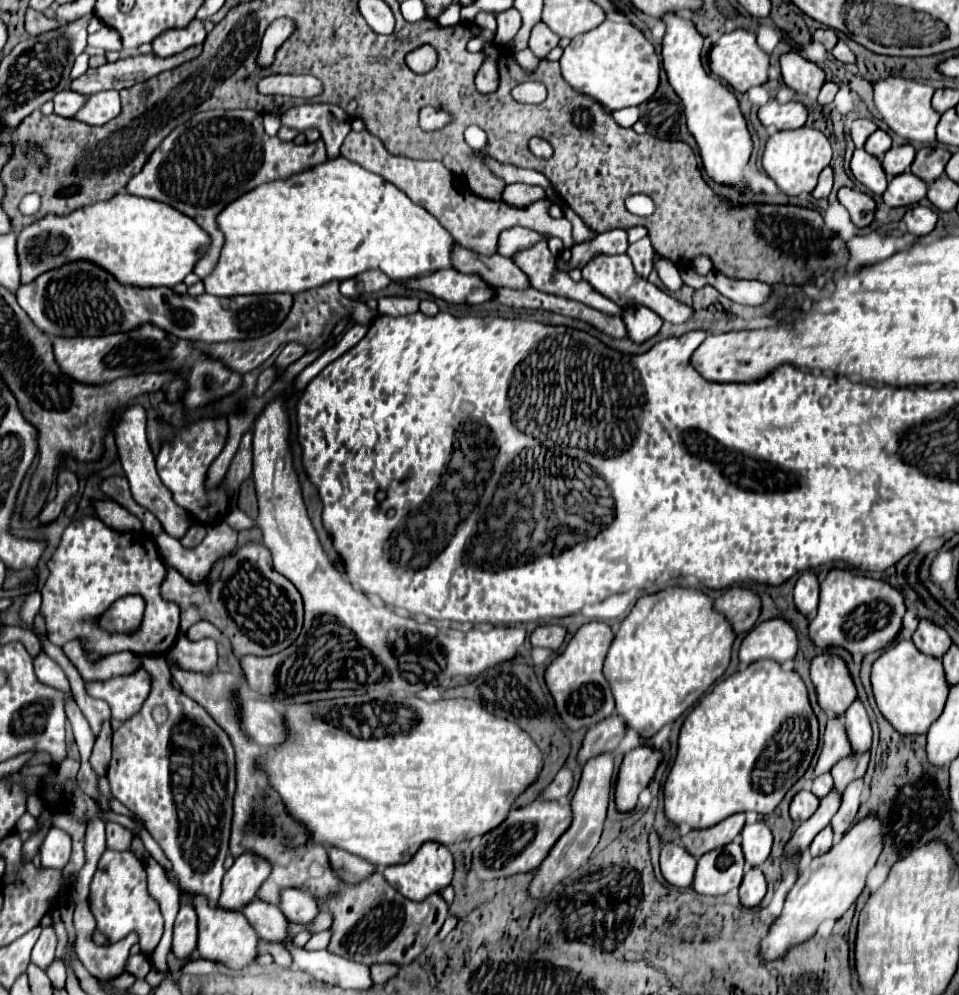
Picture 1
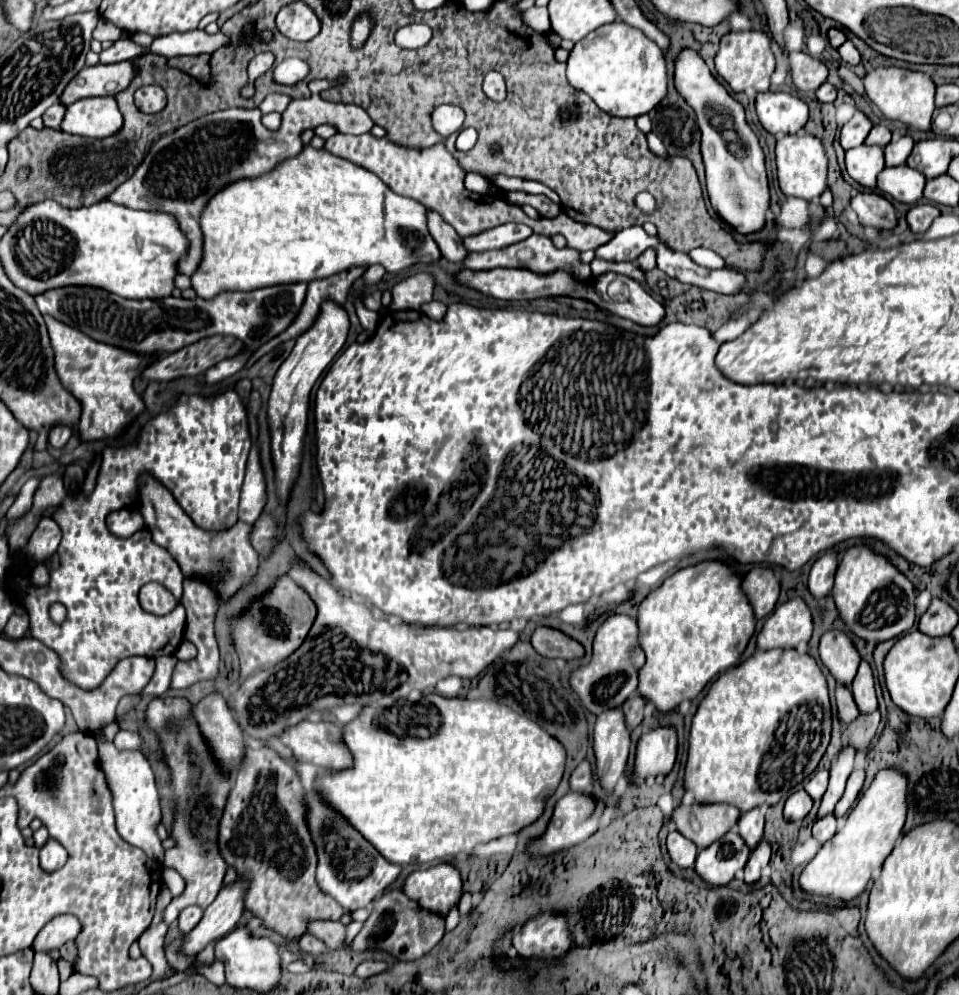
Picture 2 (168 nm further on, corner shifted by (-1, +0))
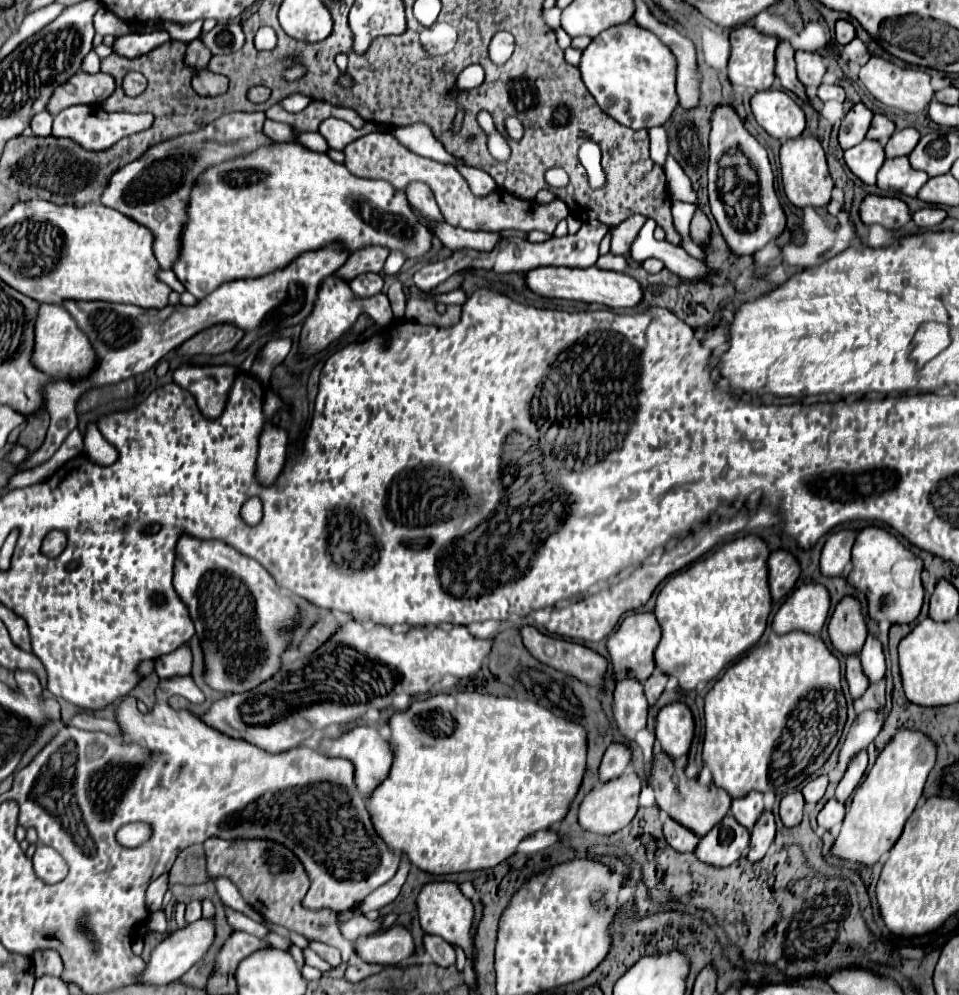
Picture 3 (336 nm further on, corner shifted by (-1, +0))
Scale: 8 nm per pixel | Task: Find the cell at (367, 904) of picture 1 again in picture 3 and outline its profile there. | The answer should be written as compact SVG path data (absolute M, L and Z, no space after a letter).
M424 934L422 936L422 944L424 944L424 952L432 956L432 960L440 966L450 966L456 962L456 954L452 950L452 946L440 938L440 936L432 936L432 934Z

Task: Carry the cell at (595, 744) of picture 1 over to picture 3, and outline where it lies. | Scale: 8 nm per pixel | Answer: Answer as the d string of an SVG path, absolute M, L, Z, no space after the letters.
M654 672L654 674L644 682L644 696L646 696L646 700L648 700L648 706L654 706L654 704L656 704L656 700L658 700L658 696L662 694L666 682L668 682L668 678L666 678L664 674L658 674L658 672Z

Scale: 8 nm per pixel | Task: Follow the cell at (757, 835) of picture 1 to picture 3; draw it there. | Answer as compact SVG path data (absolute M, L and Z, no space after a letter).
M750 792L746 798L736 798L732 802L730 808L732 816L736 818L738 824L742 824L744 828L752 830L756 820L762 816L764 812L764 804L762 804L762 794L760 792Z

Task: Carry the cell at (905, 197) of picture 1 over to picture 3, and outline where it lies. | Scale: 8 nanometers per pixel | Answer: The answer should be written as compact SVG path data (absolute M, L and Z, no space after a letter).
M906 156L886 160L878 172L880 190L898 190L912 198L916 198L918 190L926 184L926 180L928 180L928 174L914 170Z

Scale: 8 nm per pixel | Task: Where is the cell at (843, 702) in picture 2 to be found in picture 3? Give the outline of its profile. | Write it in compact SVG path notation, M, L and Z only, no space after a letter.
M848 656L848 660L846 660L846 684L848 684L852 700L858 700L868 688L866 676L860 670L858 656Z

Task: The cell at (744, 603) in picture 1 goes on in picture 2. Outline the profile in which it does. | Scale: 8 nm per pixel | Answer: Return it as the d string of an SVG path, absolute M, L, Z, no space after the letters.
M754 566L744 578L744 592L748 592L754 614L760 620L774 610L780 596L780 580L770 568Z

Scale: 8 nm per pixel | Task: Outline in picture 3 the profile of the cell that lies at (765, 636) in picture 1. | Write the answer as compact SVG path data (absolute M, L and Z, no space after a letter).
M804 584L796 588L780 606L772 620L772 630L780 636L794 630L818 634L826 622L828 608L828 590L820 584Z

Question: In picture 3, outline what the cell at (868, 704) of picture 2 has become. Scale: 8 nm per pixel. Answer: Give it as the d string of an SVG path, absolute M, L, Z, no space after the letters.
M874 636L866 638L866 644L860 652L860 662L862 662L862 672L868 678L870 686L878 684L884 678L886 660L884 660L884 654L882 654L882 644Z

